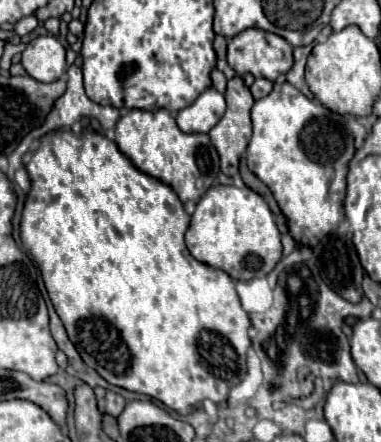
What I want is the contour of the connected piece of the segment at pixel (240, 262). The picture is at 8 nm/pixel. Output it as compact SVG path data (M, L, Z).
M217 185L211 187L197 203L195 213L191 215L191 225L185 233L185 243L189 253L201 261L207 263L211 267L223 269L225 273L229 273L231 279L235 281L247 281L253 277L265 277L283 257L281 255L281 235L279 229L275 225L273 213L269 209L269 205L263 201L261 195L257 195L255 191L251 191L249 187L233 187L233 185Z

